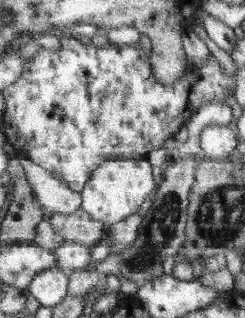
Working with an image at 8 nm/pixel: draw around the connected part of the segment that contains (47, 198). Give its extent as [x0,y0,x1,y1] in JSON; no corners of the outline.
[21,159,82,216]

